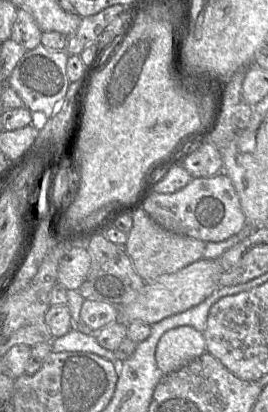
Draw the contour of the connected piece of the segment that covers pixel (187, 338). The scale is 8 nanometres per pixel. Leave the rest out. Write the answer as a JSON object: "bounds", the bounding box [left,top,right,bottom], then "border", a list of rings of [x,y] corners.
{"bounds":[156,326,206,375],"border":[[[191,326],[166,331],[156,347],[156,362],[164,375],[177,371],[206,352],[204,334]]]}

